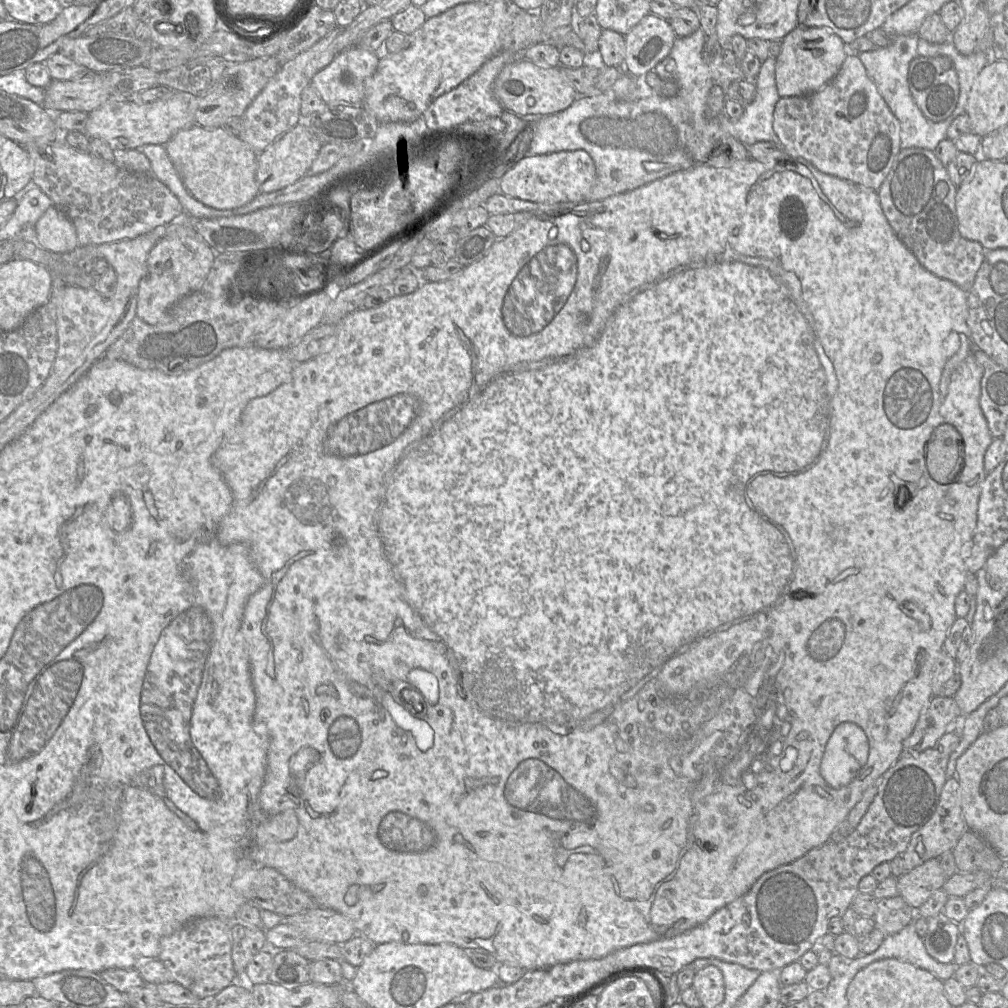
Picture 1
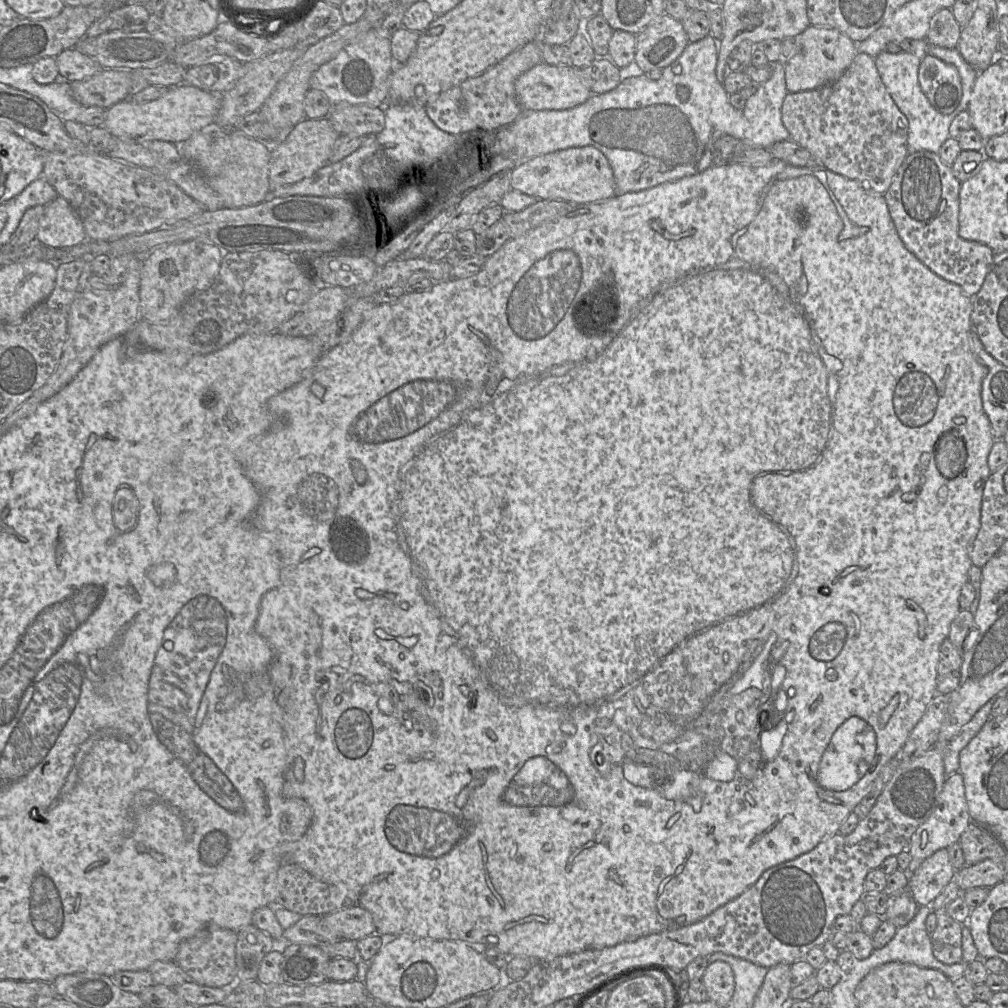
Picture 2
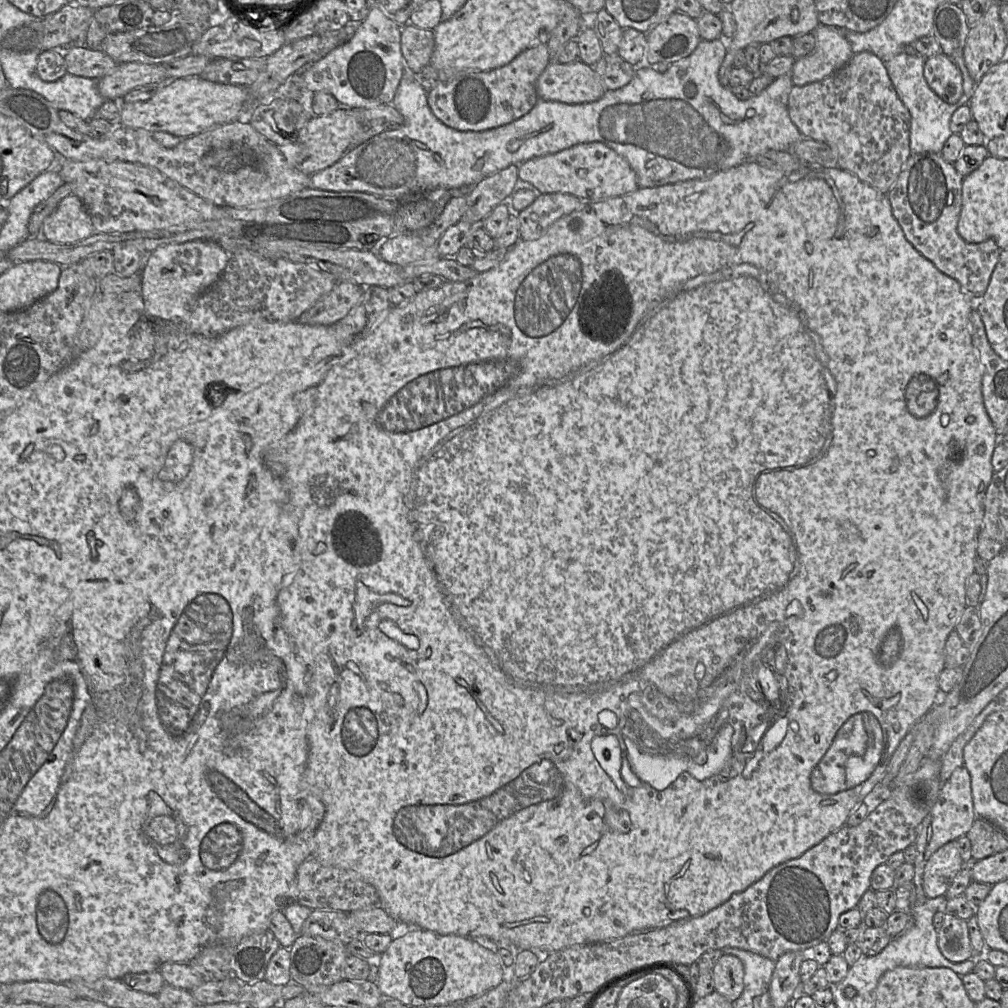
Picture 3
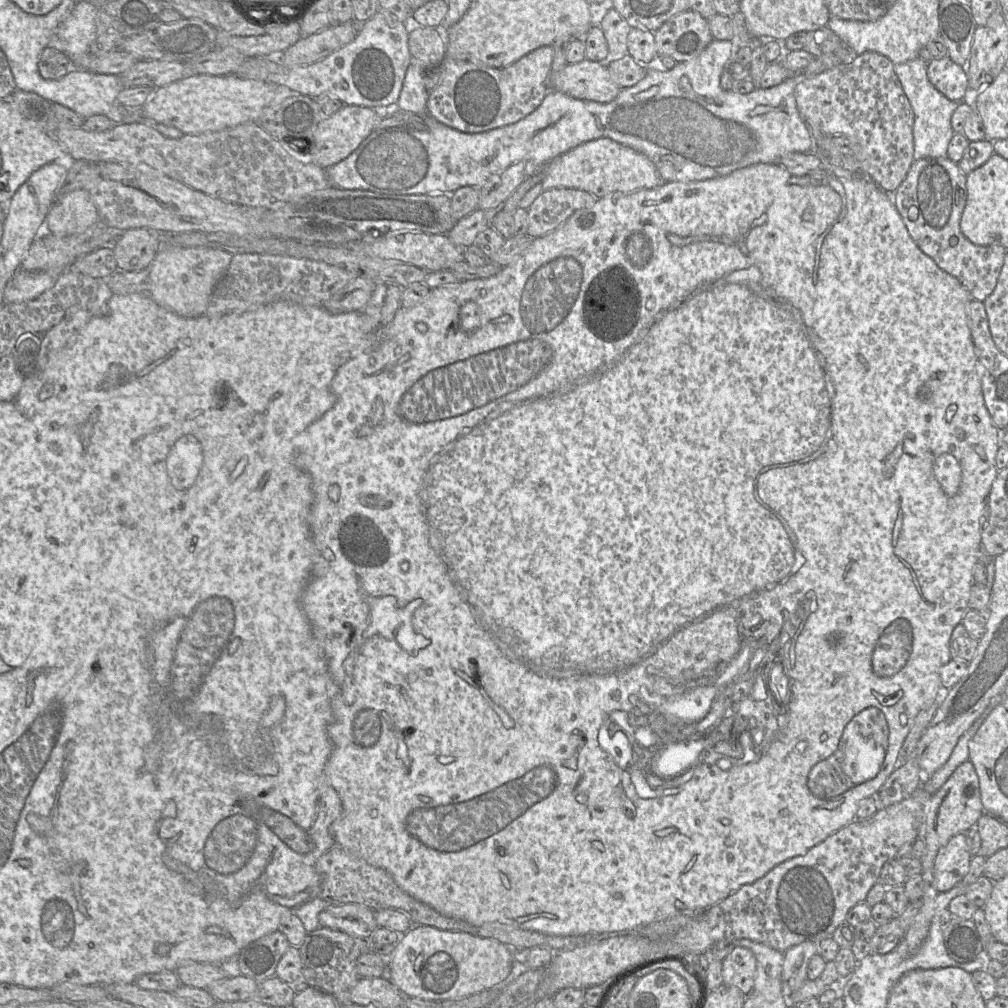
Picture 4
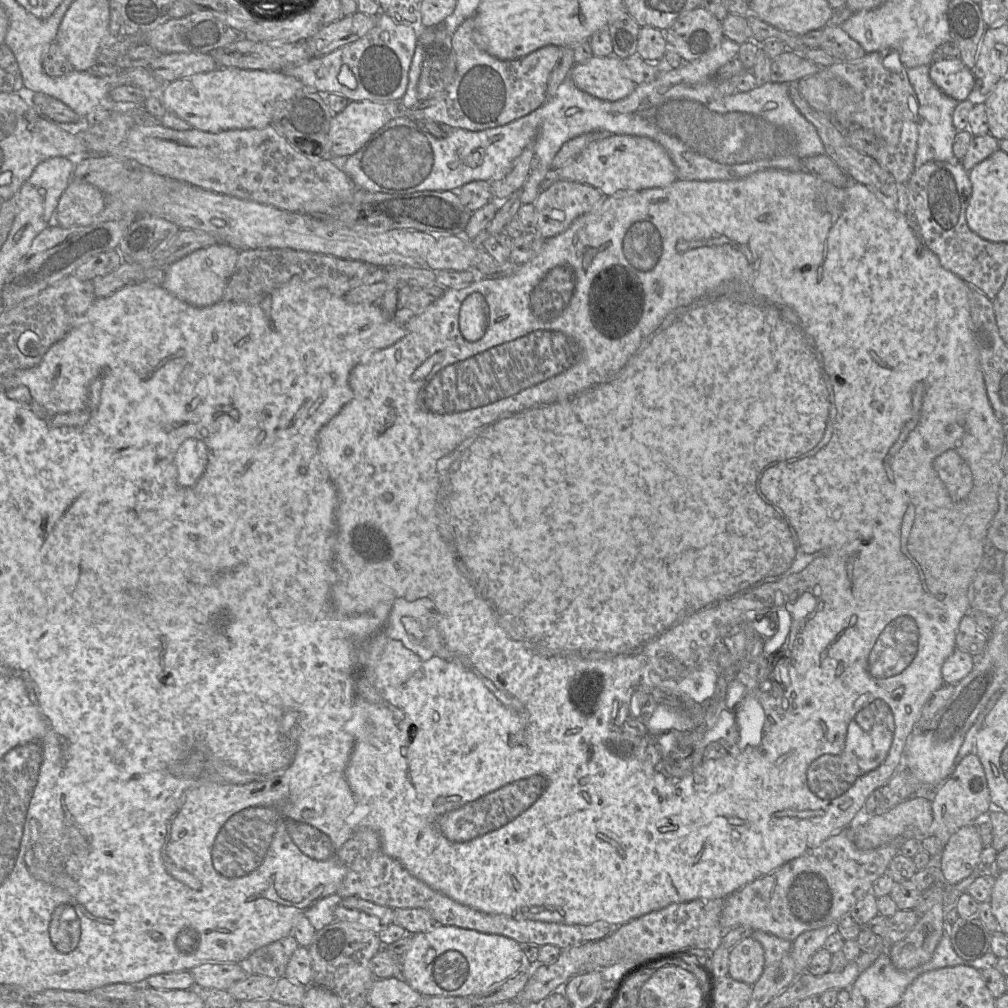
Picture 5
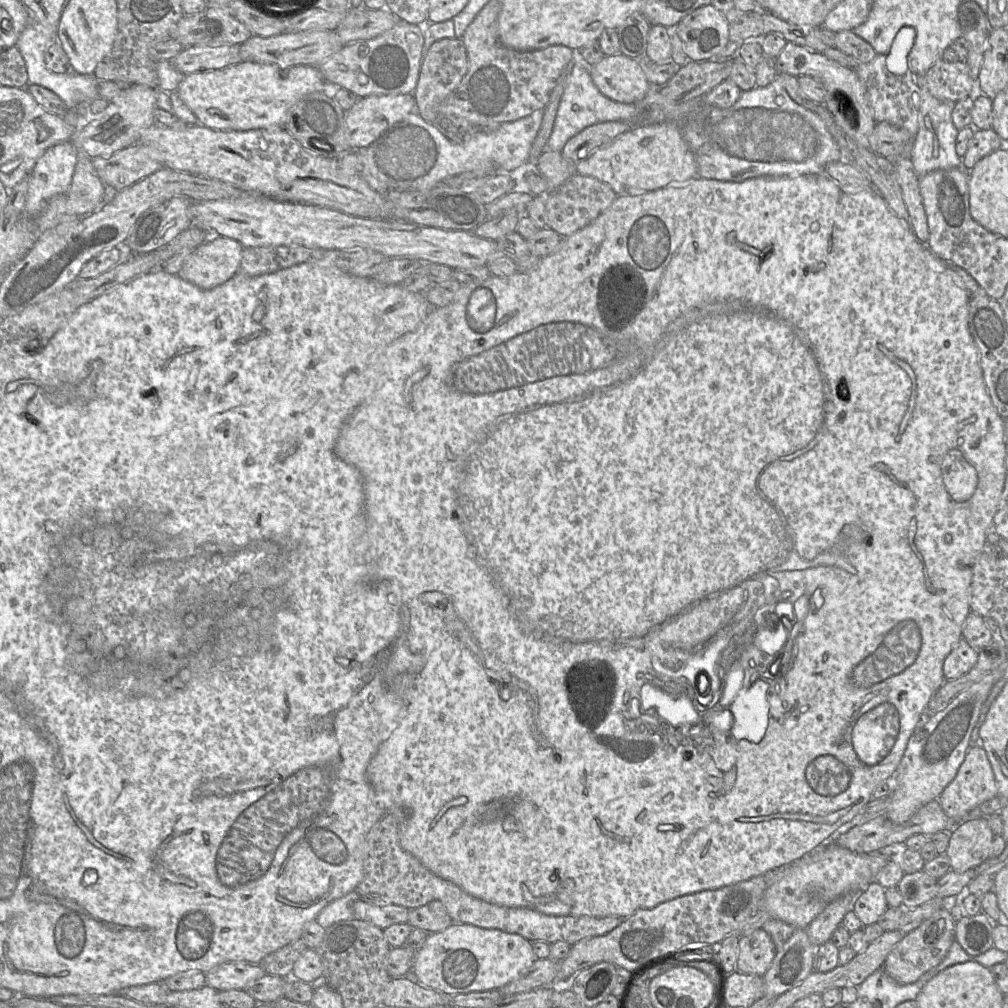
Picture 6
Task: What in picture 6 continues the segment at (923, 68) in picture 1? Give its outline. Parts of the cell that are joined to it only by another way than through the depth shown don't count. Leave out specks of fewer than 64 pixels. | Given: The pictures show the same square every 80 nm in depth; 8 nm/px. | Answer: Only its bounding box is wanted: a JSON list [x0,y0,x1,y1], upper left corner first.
[921,59,975,101]

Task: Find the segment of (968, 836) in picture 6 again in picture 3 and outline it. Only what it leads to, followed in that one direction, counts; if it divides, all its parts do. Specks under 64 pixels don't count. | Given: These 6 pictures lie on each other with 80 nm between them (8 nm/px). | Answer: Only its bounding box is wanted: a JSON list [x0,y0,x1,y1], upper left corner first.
[923,840,964,899]

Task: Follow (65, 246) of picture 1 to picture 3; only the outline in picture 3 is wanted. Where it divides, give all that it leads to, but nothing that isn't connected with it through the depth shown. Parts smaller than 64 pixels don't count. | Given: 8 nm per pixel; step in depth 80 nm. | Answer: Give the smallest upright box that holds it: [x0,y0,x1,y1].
[42,194,94,244]

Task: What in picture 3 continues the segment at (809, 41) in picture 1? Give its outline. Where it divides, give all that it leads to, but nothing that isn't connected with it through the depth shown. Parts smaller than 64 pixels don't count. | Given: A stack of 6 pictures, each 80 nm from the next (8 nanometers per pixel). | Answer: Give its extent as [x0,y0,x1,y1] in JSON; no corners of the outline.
[790,24,854,86]

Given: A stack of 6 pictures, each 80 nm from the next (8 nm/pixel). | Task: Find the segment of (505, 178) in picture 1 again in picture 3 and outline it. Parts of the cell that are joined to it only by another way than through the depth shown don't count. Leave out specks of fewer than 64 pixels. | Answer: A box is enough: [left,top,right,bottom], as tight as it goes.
[511,142,639,203]

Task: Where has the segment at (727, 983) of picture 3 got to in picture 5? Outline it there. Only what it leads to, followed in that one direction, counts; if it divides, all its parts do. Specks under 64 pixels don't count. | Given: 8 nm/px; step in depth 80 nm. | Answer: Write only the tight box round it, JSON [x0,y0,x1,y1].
[728,937,765,985]

